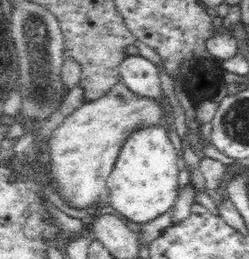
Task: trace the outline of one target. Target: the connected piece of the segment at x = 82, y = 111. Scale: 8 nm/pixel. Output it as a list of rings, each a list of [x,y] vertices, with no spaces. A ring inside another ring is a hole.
[[[123,82],[115,84],[103,96],[83,103],[52,131],[49,145],[48,176],[55,183],[69,207],[85,212],[105,208],[108,196],[107,180],[113,171],[122,146],[137,129],[151,124],[166,125],[165,110],[157,99],[141,96]]]

